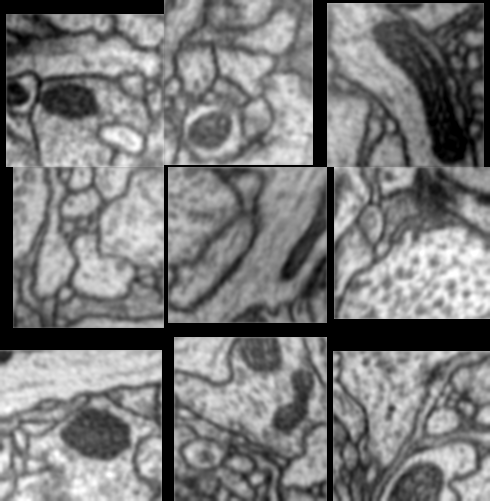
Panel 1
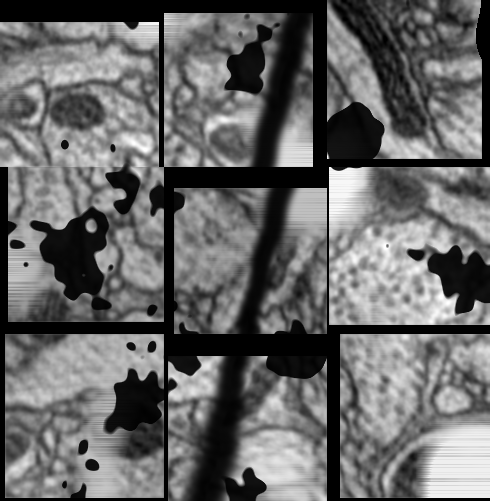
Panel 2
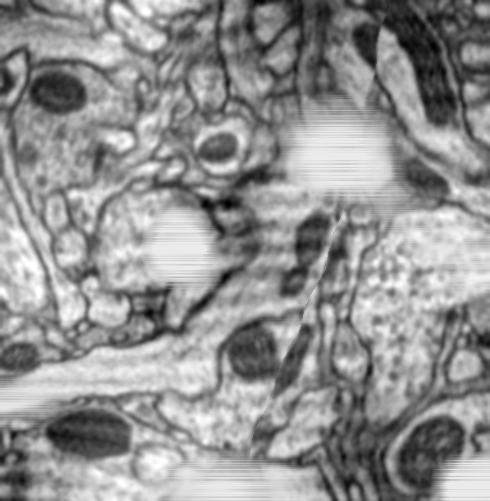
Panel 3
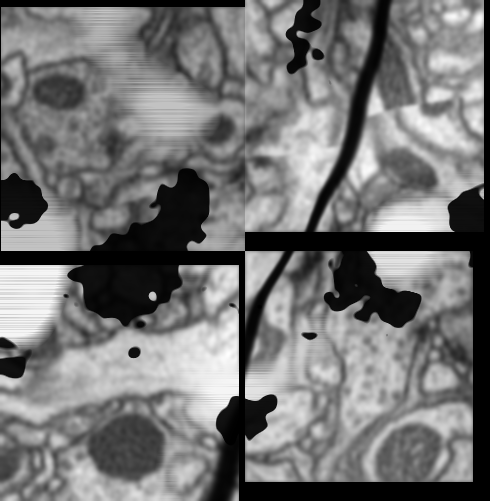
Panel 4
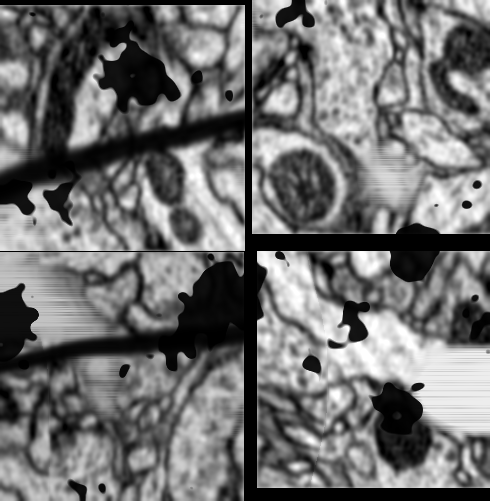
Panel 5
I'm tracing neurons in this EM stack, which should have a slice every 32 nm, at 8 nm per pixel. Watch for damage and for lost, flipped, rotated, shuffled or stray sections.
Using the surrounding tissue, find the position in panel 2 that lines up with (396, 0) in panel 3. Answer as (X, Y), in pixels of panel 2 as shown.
(359, 5)

